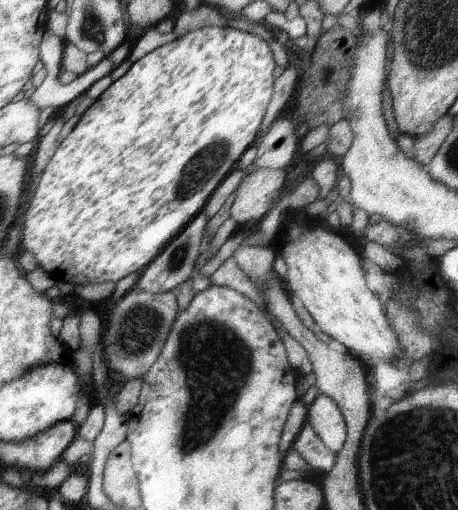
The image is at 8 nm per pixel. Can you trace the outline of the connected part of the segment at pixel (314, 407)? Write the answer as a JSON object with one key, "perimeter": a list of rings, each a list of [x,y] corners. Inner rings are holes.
{"perimeter":[[[319,393],[308,406],[305,423],[314,429],[314,433],[324,445],[338,453],[347,438],[347,425],[341,409],[334,399]]]}

